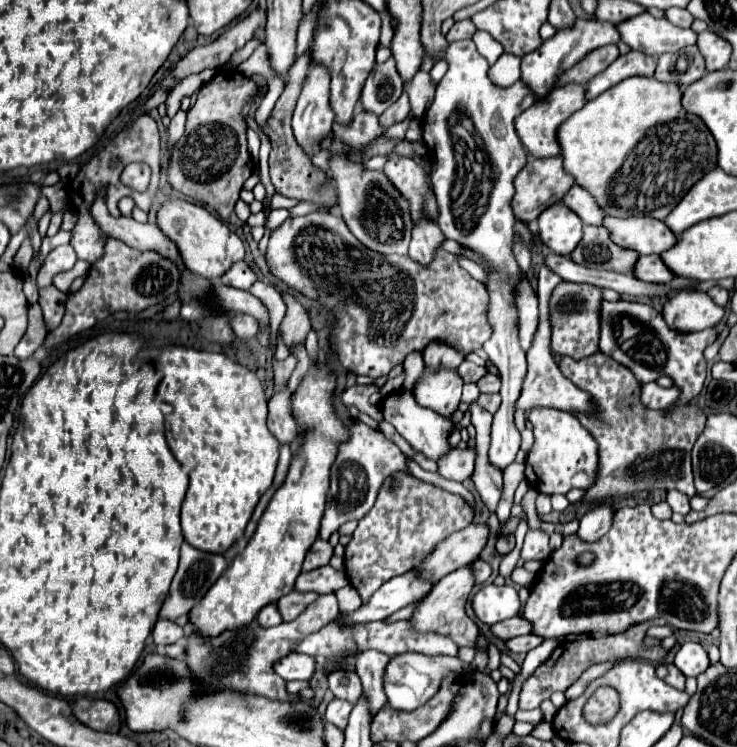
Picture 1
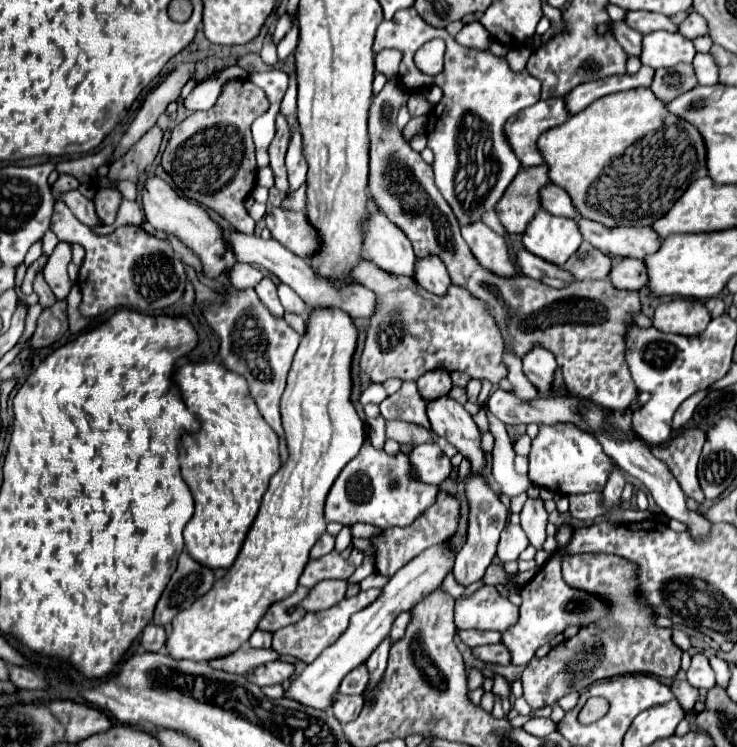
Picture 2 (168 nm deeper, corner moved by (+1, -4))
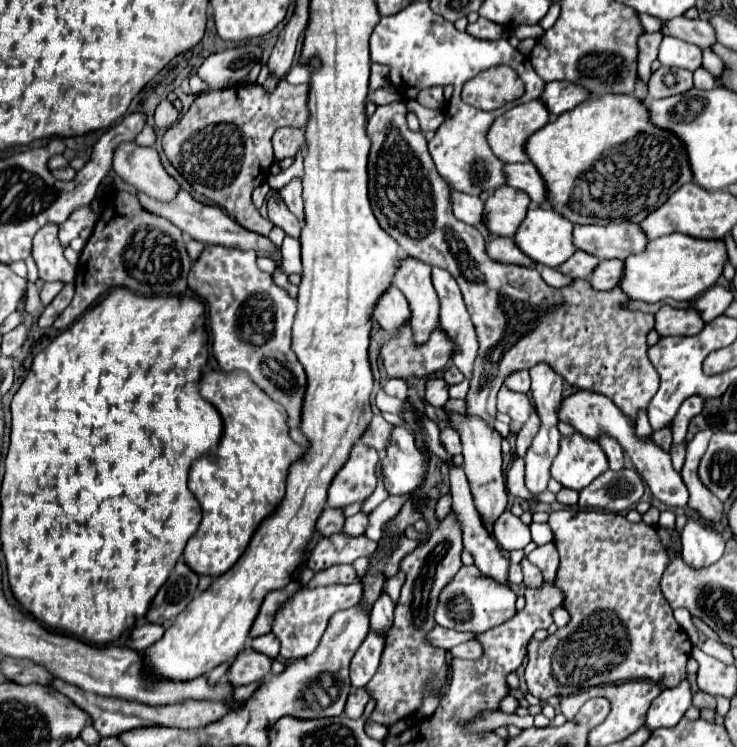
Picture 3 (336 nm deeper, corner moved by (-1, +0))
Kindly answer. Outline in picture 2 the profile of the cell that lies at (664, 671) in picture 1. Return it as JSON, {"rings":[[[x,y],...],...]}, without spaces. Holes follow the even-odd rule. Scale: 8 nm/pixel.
{"rings":[[[678,678],[672,680],[670,688],[672,688],[676,700],[680,702],[680,706],[682,706],[686,712],[690,712],[690,710],[694,708],[696,700],[698,700],[698,690],[696,690],[694,686],[690,686],[686,680],[678,680]]]}

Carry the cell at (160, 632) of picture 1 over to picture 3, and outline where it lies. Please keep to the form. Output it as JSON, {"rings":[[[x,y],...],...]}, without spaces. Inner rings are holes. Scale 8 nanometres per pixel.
{"rings":[[[146,622],[144,626],[132,628],[132,632],[130,632],[128,640],[126,640],[126,646],[128,648],[134,648],[136,652],[144,652],[148,646],[152,646],[156,640],[160,640],[162,634],[164,634],[164,628],[162,626]]]}

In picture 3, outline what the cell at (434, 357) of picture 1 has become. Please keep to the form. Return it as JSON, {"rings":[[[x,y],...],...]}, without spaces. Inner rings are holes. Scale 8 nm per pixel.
{"rings":[[[432,378],[426,382],[426,400],[432,406],[442,408],[448,402],[448,384],[442,378]]]}

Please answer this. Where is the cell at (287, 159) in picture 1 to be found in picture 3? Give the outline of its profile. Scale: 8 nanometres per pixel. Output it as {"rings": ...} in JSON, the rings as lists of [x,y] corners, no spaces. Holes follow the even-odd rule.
{"rings":[[[280,128],[274,134],[272,144],[274,144],[274,156],[276,156],[276,160],[294,156],[298,150],[306,148],[304,130],[302,128]]]}

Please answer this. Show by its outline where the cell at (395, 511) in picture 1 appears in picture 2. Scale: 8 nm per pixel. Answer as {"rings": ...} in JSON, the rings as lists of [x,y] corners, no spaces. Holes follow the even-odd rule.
{"rings":[[[440,490],[436,496],[436,502],[424,514],[420,514],[420,518],[416,518],[410,526],[384,528],[380,534],[370,538],[372,548],[376,552],[376,572],[392,578],[392,574],[396,574],[396,570],[400,570],[406,562],[410,562],[422,550],[450,540],[458,532],[458,524],[460,524],[460,500],[456,496]]]}

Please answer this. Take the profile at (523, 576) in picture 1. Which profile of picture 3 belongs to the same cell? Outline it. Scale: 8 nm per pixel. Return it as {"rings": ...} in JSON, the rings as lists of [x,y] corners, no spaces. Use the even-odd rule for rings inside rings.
{"rings":[[[504,512],[498,522],[494,522],[494,538],[502,550],[520,550],[530,542],[530,528],[516,518],[512,512]]]}

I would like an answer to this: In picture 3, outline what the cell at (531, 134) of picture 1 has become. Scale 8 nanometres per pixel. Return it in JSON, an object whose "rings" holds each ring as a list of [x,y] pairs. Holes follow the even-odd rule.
{"rings":[[[538,100],[510,108],[490,126],[486,134],[490,148],[498,158],[502,158],[502,162],[526,162],[528,156],[524,144],[538,128],[548,124],[548,118],[550,114],[546,106]]]}

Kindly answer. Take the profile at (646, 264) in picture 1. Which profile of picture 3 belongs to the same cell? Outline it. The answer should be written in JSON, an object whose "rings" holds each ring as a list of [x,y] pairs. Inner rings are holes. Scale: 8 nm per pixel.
{"rings":[[[604,260],[594,268],[594,274],[590,276],[590,286],[594,286],[594,290],[612,290],[622,278],[622,270],[622,260]]]}

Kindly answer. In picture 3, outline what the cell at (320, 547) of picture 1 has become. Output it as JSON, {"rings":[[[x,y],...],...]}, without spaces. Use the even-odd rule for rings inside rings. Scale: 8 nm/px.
{"rings":[[[326,506],[322,510],[322,516],[316,522],[316,528],[322,532],[322,536],[332,536],[344,528],[344,522],[346,516],[342,510],[332,510],[330,506]]]}

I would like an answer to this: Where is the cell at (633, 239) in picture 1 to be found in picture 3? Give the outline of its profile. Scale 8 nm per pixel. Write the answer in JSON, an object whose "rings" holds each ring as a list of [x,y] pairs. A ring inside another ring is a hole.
{"rings":[[[610,222],[610,224],[574,226],[574,246],[600,260],[626,260],[630,254],[638,254],[646,248],[648,238],[640,226],[632,222]]]}

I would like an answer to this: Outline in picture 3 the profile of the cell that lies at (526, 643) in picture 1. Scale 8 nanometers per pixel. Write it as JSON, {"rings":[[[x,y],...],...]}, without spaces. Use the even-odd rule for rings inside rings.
{"rings":[[[470,640],[470,642],[460,644],[454,650],[450,650],[450,654],[456,656],[456,658],[470,658],[470,660],[474,660],[474,658],[482,656],[482,646],[478,644],[478,640]]]}

